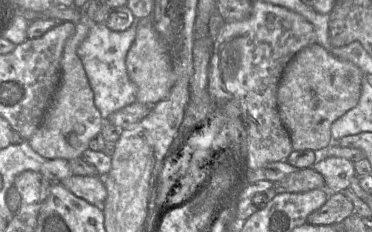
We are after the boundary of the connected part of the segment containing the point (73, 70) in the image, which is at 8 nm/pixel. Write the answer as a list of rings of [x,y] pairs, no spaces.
[[[83,22],[75,24],[75,32],[63,49],[61,82],[44,115],[37,131],[27,141],[31,148],[45,159],[65,159],[82,157],[89,148],[90,140],[101,132],[102,120],[94,103],[94,94],[89,84],[81,59],[77,54],[79,45],[87,37],[89,27]]]

